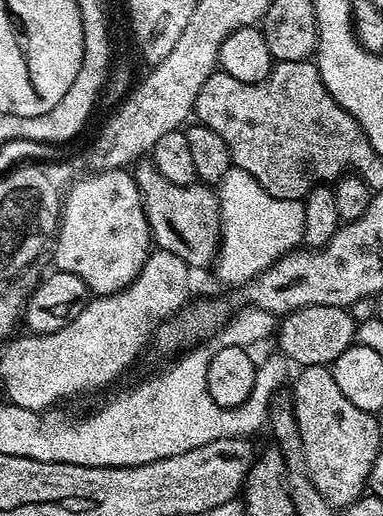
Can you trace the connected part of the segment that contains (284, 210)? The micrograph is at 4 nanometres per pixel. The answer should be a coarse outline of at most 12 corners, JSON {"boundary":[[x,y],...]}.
{"boundary":[[242,168],[218,184],[228,286],[304,240],[304,204],[275,198]]}

